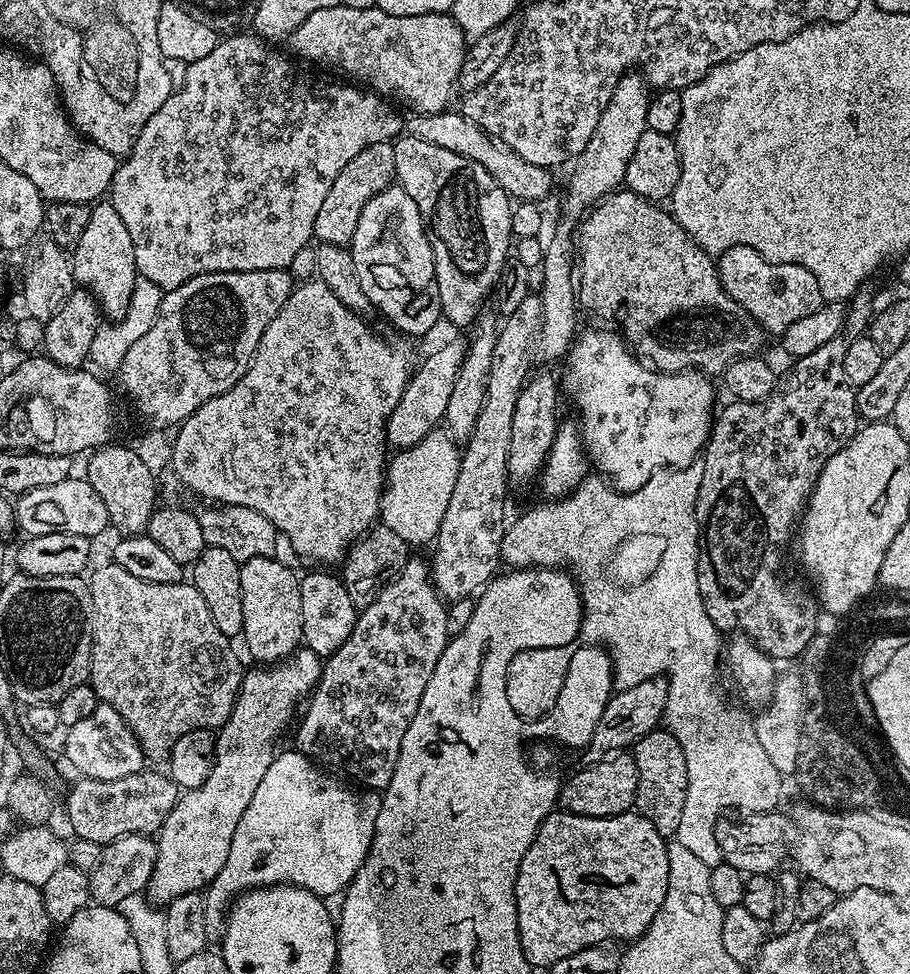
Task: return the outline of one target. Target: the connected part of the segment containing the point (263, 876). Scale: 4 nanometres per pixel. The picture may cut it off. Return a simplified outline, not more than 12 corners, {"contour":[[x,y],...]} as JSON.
{"contour":[[280,750],[204,892],[223,937],[236,897],[348,887],[381,793]]}

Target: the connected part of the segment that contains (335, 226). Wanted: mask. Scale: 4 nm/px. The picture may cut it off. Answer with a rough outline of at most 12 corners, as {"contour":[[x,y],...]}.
{"contour":[[374,142],[334,178],[314,220],[347,247],[362,206],[395,181],[394,143]]}

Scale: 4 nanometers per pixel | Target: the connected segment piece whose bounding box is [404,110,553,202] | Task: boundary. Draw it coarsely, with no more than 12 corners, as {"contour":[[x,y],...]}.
{"contour":[[461,111],[415,113],[409,136],[478,162],[518,202],[540,202],[553,173]]}

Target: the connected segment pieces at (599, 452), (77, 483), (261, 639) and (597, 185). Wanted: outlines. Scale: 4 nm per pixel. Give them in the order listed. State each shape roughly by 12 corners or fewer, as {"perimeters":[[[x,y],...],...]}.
{"perimeters":[[[615,331],[563,361],[591,467],[618,492],[697,463],[716,396]],[[87,479],[21,492],[14,524],[25,537],[109,531]],[[275,555],[240,565],[253,661],[302,644],[300,576]],[[622,77],[571,165],[568,212],[585,215],[625,183],[650,88]]]}

